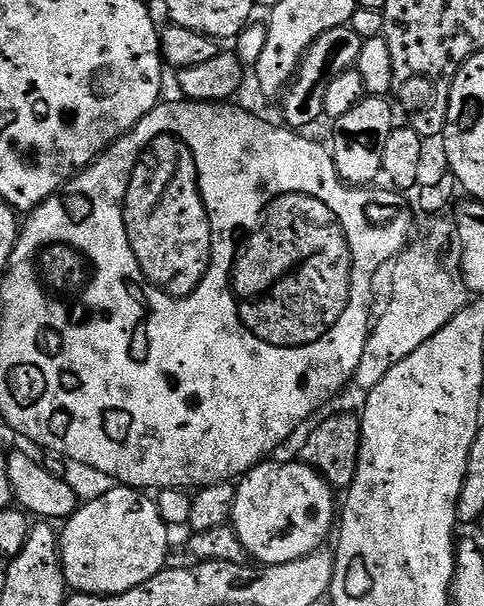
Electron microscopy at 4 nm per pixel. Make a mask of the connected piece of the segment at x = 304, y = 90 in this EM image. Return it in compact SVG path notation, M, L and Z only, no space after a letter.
M341 25L332 31L324 31L316 43L304 55L302 65L293 81L286 87L286 92L281 94L282 117L289 128L295 131L306 131L313 121L323 120L324 95L328 92L328 85L344 71L355 68L360 59L362 50L362 37L349 25Z

